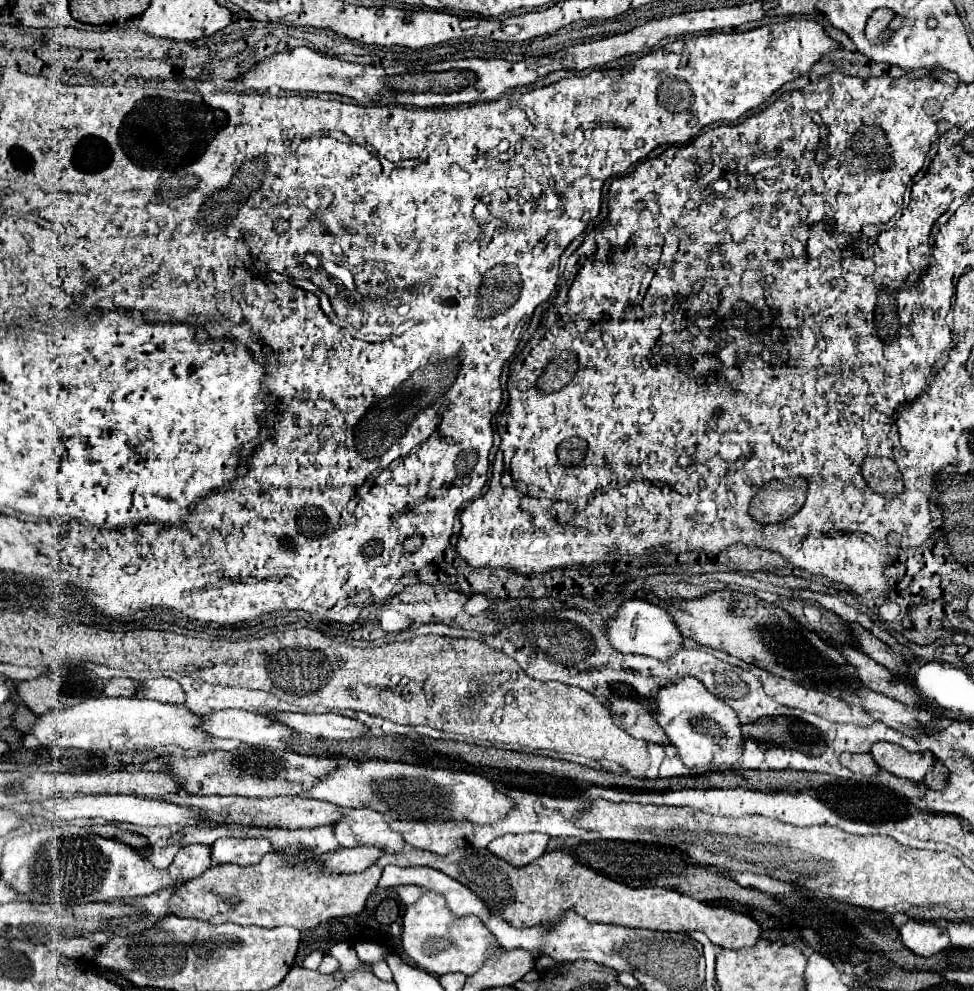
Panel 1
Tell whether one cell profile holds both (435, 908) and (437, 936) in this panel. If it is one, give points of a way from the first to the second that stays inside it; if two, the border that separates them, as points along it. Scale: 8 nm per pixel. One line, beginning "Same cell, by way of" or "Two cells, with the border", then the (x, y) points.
Same cell, by way of (433, 922)

